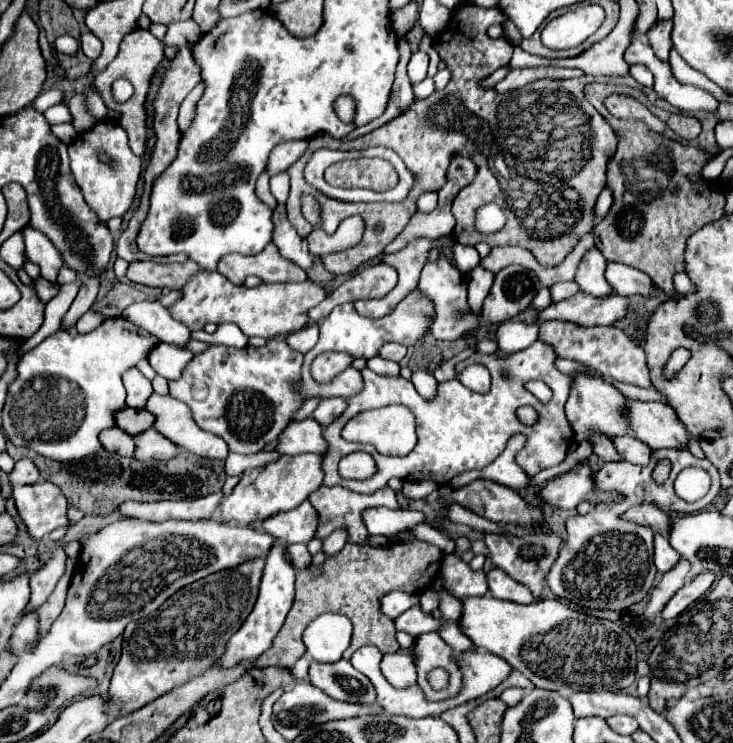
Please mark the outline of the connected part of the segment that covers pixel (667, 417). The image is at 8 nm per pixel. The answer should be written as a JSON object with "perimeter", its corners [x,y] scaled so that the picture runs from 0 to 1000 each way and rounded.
{"perimeter":[[[865,540],[857,545],[857,561],[865,585],[889,604],[930,604],[944,588],[922,553],[909,542]]]}

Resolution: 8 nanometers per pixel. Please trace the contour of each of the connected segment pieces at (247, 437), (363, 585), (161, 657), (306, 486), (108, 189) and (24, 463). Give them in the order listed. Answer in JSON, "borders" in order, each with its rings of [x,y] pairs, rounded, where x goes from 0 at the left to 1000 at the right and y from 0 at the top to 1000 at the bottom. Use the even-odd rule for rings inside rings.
{"borders":[[[[379,451],[374,456],[366,456],[360,467],[306,467],[306,464],[286,464],[281,472],[265,478],[259,489],[251,494],[246,510],[229,513],[232,532],[243,540],[251,540],[259,553],[262,564],[276,580],[292,583],[303,588],[317,610],[344,612],[357,607],[357,602],[368,594],[377,594],[385,577],[396,569],[404,550],[412,548],[415,537],[407,526],[398,524],[398,515],[409,510],[409,494],[412,494],[412,475],[401,472],[390,462],[390,451]]],[[[584,728],[565,731],[535,731],[529,736],[502,736],[502,734],[477,734],[472,731],[464,744],[445,750],[439,758],[437,774],[428,774],[423,763],[404,771],[404,809],[393,825],[393,833],[382,852],[377,855],[371,871],[347,887],[344,898],[398,898],[417,876],[412,865],[412,852],[423,836],[439,825],[464,825],[472,828],[480,841],[480,865],[475,871],[475,887],[480,879],[497,868],[513,868],[518,879],[540,879],[546,873],[540,863],[538,836],[524,830],[518,822],[521,801],[532,795],[576,798],[598,777],[598,736]]],[[[347,752],[295,777],[278,777],[229,803],[205,830],[180,836],[169,849],[166,884],[156,900],[145,960],[158,968],[194,954],[237,925],[276,908],[308,876],[308,863],[330,844],[347,820],[360,752]]],[[[404,612],[404,615],[382,615],[377,623],[366,623],[360,629],[349,629],[327,645],[327,650],[317,658],[311,669],[300,677],[300,699],[303,704],[322,701],[325,707],[341,707],[349,701],[363,701],[368,693],[382,688],[396,688],[407,682],[426,661],[439,653],[439,612]]],[[[139,163],[126,176],[106,182],[104,190],[93,198],[93,206],[95,206],[98,236],[106,252],[112,254],[117,273],[131,284],[131,289],[139,297],[147,297],[153,292],[166,292],[180,279],[186,249],[194,233],[194,214],[180,206],[172,176],[158,163]],[[136,203],[147,206],[156,214],[153,225],[134,217]]],[[[27,618],[19,637],[14,639],[14,647],[19,653],[44,653],[52,645],[55,645],[55,634],[44,618]]]]}

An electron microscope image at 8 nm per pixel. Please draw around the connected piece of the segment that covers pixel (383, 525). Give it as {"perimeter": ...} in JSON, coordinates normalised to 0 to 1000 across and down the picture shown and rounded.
{"perimeter":[[[499,685],[494,693],[494,704],[499,707],[505,720],[538,720],[543,715],[551,715],[568,705],[577,704],[580,693],[568,686],[557,685]]]}

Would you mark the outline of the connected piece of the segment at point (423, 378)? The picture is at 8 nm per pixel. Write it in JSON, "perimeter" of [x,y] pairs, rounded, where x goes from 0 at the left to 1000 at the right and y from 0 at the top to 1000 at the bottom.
{"perimeter":[[[565,499],[562,502],[562,515],[565,515],[565,521],[570,529],[576,529],[576,534],[592,534],[592,529],[595,529],[595,510],[592,510],[592,505],[587,505],[587,502],[581,502],[581,499]]]}

